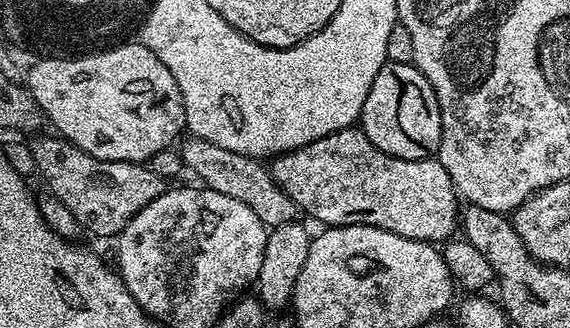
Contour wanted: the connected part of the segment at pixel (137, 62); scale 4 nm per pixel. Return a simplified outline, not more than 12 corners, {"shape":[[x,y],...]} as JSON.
{"shape":[[133,47],[44,62],[31,101],[98,160],[186,130],[170,68]]}

